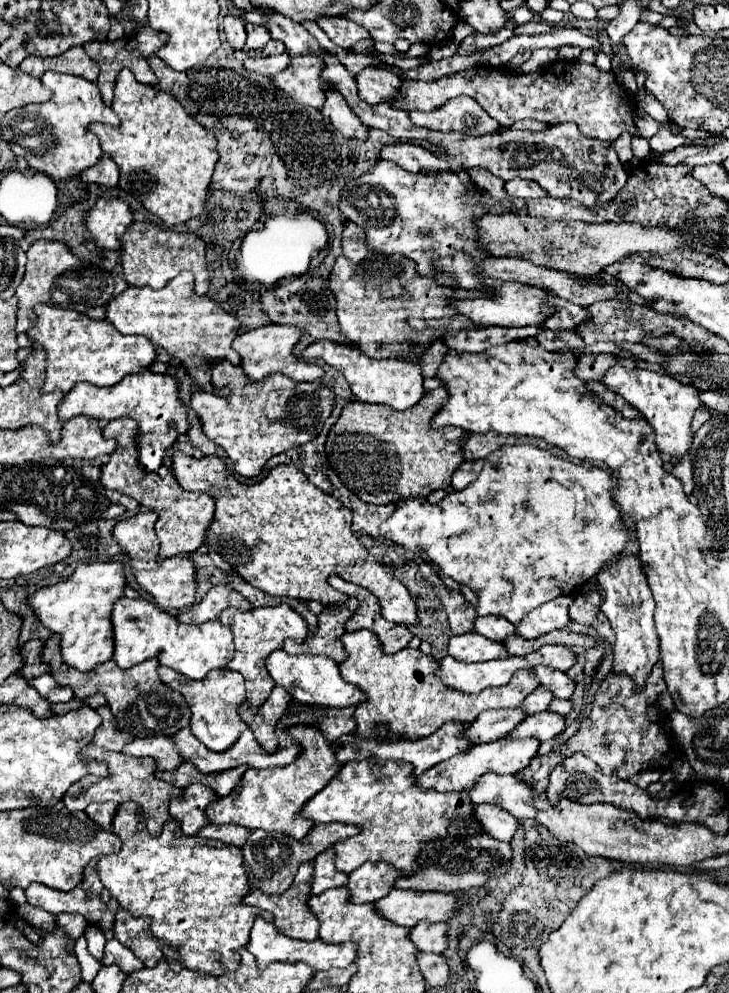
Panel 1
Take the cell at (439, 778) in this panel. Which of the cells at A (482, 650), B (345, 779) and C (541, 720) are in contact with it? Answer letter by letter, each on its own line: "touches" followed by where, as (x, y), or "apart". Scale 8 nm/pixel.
A: apart
B: touches (436, 790)
C: touches (523, 738)

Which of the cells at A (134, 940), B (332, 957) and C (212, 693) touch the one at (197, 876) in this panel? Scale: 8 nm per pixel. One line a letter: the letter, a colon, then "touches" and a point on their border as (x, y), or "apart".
A: touches (153, 935)
B: touches (252, 924)
C: apart

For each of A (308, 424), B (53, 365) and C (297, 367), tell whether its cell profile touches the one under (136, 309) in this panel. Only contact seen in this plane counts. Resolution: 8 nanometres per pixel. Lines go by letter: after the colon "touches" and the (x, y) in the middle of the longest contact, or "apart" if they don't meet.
A: touches (214, 392)
B: touches (132, 334)
C: touches (231, 343)

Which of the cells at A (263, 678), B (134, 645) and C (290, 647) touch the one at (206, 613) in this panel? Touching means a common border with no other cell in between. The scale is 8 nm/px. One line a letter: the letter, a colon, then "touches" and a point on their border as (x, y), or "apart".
A: touches (232, 607)
B: touches (205, 621)
C: apart

